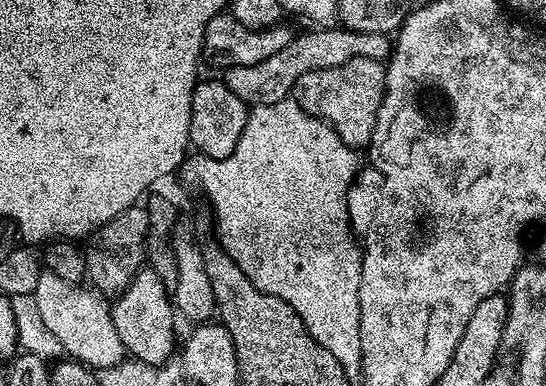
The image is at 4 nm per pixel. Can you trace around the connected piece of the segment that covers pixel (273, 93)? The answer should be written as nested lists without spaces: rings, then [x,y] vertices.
[[[328,25],[323,29],[312,29],[305,35],[289,38],[283,47],[274,53],[274,57],[266,57],[266,61],[258,61],[258,65],[245,67],[229,67],[226,71],[226,82],[231,91],[245,105],[270,105],[279,99],[289,98],[295,88],[298,77],[311,71],[321,71],[348,63],[351,59],[387,60],[394,50],[394,43],[381,31],[350,31],[340,25]]]

